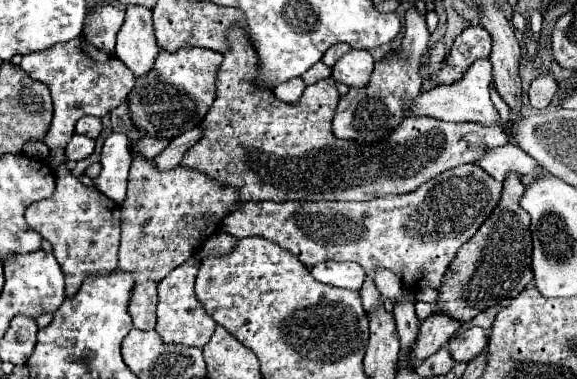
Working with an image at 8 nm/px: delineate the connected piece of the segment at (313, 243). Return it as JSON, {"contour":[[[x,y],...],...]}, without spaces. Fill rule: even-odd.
{"contour":[[[463,164],[443,174],[435,176],[433,180],[419,186],[415,192],[401,194],[401,196],[383,196],[369,202],[247,202],[239,210],[231,212],[223,220],[223,230],[237,236],[259,236],[279,244],[283,250],[291,252],[303,266],[311,268],[315,264],[327,260],[351,260],[357,262],[365,270],[365,282],[359,290],[363,298],[365,312],[371,312],[375,304],[381,302],[381,294],[375,288],[371,274],[379,268],[391,270],[399,276],[401,284],[407,290],[419,290],[423,286],[441,288],[443,276],[455,258],[457,250],[479,230],[479,226],[489,218],[493,208],[501,198],[503,184],[493,180],[485,170],[477,164]]]}

